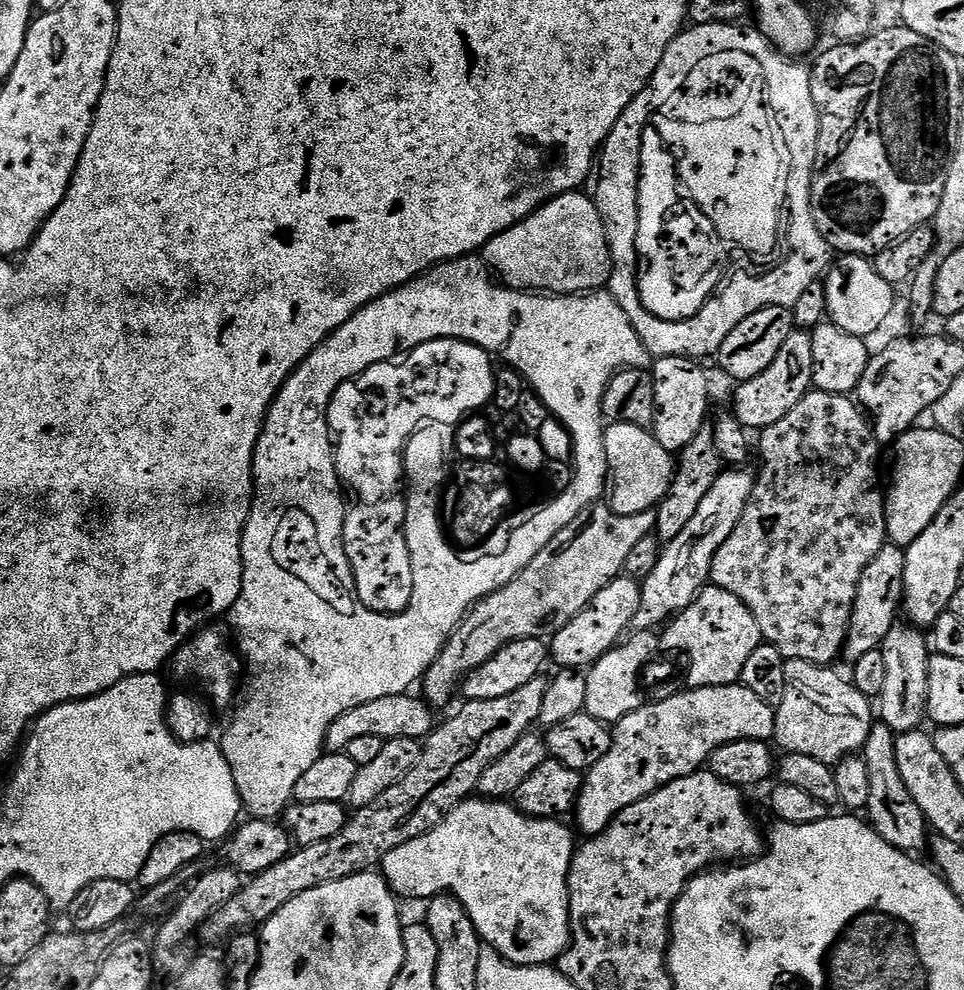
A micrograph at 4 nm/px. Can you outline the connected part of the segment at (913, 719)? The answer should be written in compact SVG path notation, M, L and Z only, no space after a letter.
M897 622L886 634L882 645L886 658L886 686L878 697L878 716L891 732L914 732L925 723L928 714L930 644L921 629L908 622Z

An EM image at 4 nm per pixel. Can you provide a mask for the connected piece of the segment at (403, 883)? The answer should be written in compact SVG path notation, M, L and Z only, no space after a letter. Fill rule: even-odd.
M469 798L459 804L446 817L443 824L427 832L422 838L414 838L414 842L406 842L406 846L398 846L398 850L390 850L382 862L382 875L388 881L389 888L397 897L409 896L412 900L427 902L433 896L451 894L459 898L476 927L476 933L487 947L498 950L500 955L512 964L525 966L548 966L559 961L560 955L567 950L572 938L572 923L568 913L568 871L572 865L572 855L578 847L578 840L572 837L573 829L567 828L560 820L535 820L532 816L523 816L511 803L504 800L490 800L487 798Z

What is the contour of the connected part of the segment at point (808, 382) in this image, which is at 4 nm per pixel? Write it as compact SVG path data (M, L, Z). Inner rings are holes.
M794 330L782 350L778 350L778 358L749 380L741 380L735 385L736 401L733 402L731 411L741 427L747 430L763 430L782 422L807 392L813 391L812 375L814 374L814 353L812 337L807 331Z

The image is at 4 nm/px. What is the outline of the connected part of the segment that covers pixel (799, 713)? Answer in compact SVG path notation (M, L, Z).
M786 660L786 698L782 698L776 709L775 743L784 747L785 753L806 754L806 758L816 758L818 762L835 766L848 756L859 753L864 747L868 735L872 733L874 723L874 708L869 697L862 695L851 679L836 673L832 666L821 666L802 662L801 660Z

